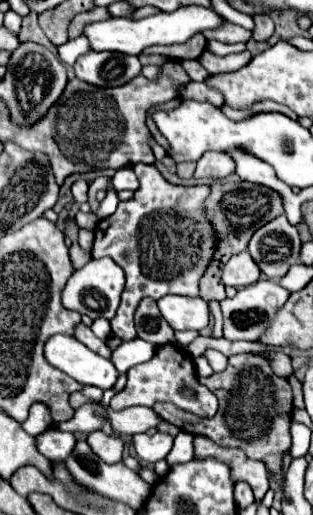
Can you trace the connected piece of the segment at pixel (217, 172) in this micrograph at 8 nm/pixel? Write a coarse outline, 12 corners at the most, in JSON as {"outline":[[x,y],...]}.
{"outline":[[205,152],[195,178],[227,178],[235,162],[225,152]]}

